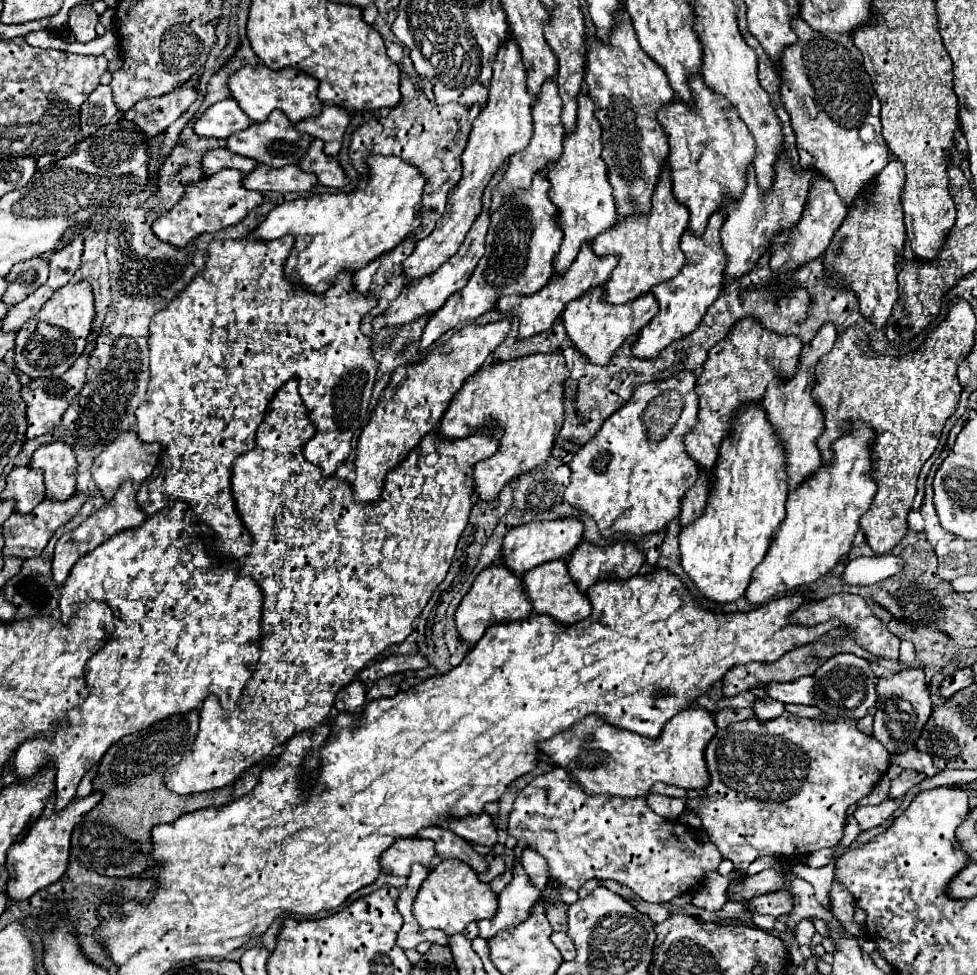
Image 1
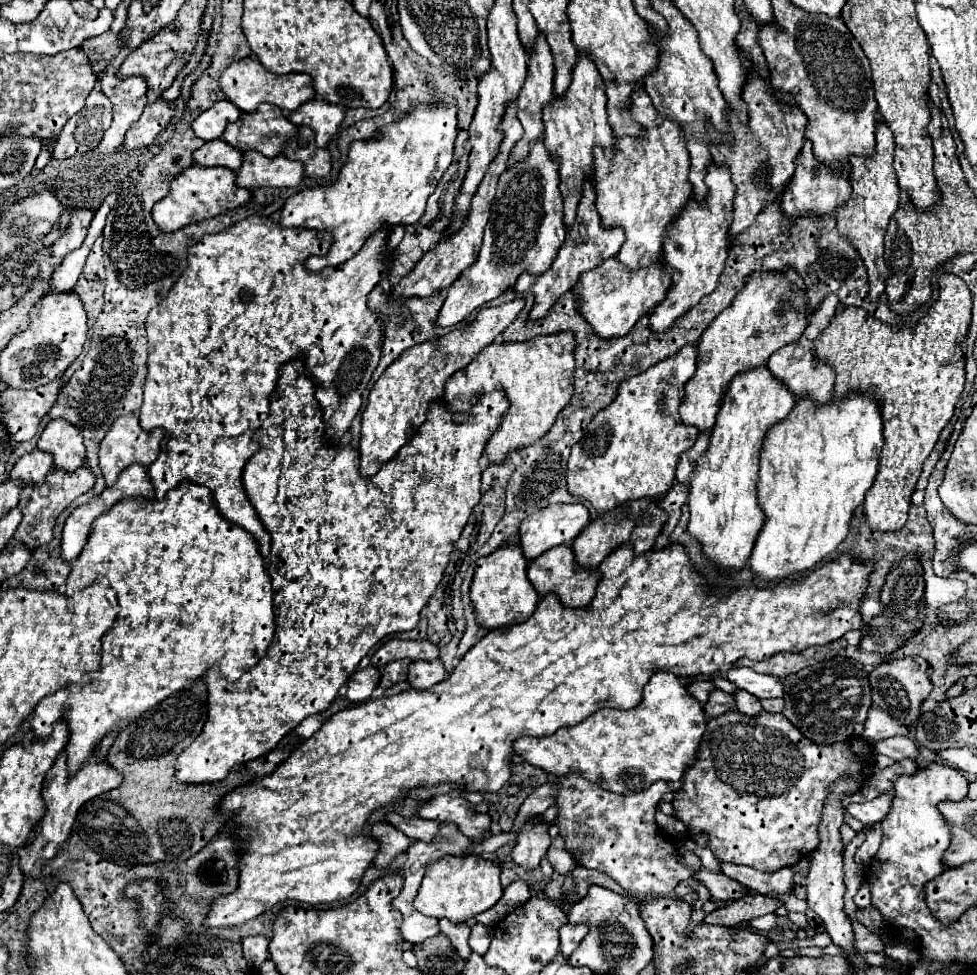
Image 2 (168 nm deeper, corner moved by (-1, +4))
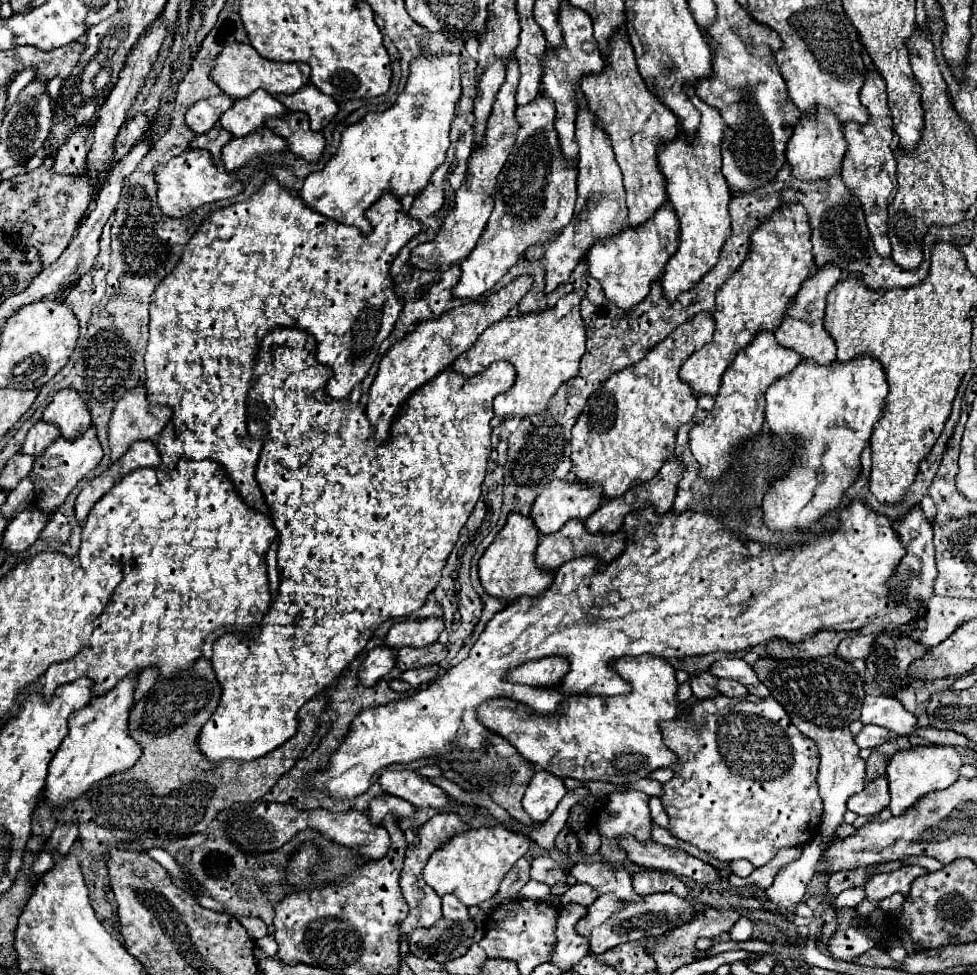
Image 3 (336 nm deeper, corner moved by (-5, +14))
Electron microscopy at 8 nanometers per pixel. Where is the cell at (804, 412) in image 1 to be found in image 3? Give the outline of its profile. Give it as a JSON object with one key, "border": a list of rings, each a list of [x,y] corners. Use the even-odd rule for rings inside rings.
{"border":[[[826,263],[826,265],[818,267],[816,273],[806,277],[800,291],[794,295],[794,299],[782,319],[782,325],[774,331],[774,337],[780,345],[798,351],[804,359],[814,359],[820,365],[828,365],[836,359],[834,339],[824,329],[824,307],[826,307],[826,293],[840,281],[840,273],[842,271],[838,269],[838,265]]]}

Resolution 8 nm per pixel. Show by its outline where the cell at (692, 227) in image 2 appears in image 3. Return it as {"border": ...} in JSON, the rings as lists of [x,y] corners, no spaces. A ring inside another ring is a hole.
{"border":[[[684,85],[684,93],[702,115],[698,133],[694,141],[678,133],[674,141],[668,141],[666,145],[658,147],[658,169],[666,177],[666,193],[680,219],[678,249],[674,257],[670,257],[670,261],[666,263],[664,275],[662,275],[662,289],[668,301],[674,301],[686,289],[692,289],[692,285],[700,281],[702,275],[706,275],[718,263],[718,253],[724,241],[730,237],[728,203],[732,195],[720,171],[720,161],[722,161],[720,141],[722,141],[724,121],[718,109],[706,105],[694,93],[694,87]]]}

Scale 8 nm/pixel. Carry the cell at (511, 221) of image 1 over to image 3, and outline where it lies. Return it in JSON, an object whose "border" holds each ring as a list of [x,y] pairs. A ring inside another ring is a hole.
{"border":[[[538,93],[538,97],[532,103],[516,109],[516,121],[518,121],[520,129],[516,131],[516,143],[510,151],[510,157],[508,157],[506,165],[502,167],[502,173],[498,175],[498,185],[496,185],[496,193],[494,193],[494,201],[496,201],[494,211],[488,219],[488,225],[486,225],[482,237],[478,239],[478,245],[474,247],[470,257],[466,257],[462,261],[462,277],[460,277],[458,285],[454,287],[454,297],[476,299],[484,291],[492,289],[494,283],[524,255],[524,251],[528,247],[540,245],[540,243],[548,241],[550,237],[554,237],[554,233],[558,233],[558,229],[568,225],[568,221],[574,213],[578,169],[574,165],[570,165],[566,161],[566,157],[562,155],[560,141],[556,137],[558,133],[554,129],[554,103],[544,93]]]}

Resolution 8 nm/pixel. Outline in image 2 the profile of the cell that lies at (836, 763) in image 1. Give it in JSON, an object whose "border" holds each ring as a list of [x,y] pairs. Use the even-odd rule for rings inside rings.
{"border":[[[730,711],[722,717],[716,717],[716,719],[708,719],[708,727],[706,727],[706,733],[702,737],[702,743],[698,747],[698,755],[696,755],[696,763],[686,771],[686,777],[684,777],[684,787],[682,791],[676,793],[672,805],[674,805],[674,811],[676,811],[676,817],[688,827],[692,829],[694,833],[706,833],[708,839],[710,839],[710,849],[714,853],[714,857],[718,861],[730,861],[730,863],[736,863],[736,865],[748,865],[748,867],[754,867],[754,869],[760,869],[760,871],[778,871],[782,867],[792,867],[796,865],[802,857],[810,855],[814,849],[818,849],[820,845],[820,833],[818,833],[818,827],[820,827],[820,819],[822,819],[822,809],[824,809],[824,801],[828,797],[828,789],[834,781],[838,779],[854,779],[860,787],[864,785],[864,781],[872,775],[874,771],[874,749],[870,743],[866,743],[864,739],[860,737],[850,737],[846,739],[846,743],[832,743],[832,745],[824,745],[824,743],[814,743],[810,741],[808,737],[802,735],[802,731],[798,727],[794,727],[782,713],[768,713],[764,711],[762,715],[758,717],[750,717],[750,715],[742,715],[740,711]]]}

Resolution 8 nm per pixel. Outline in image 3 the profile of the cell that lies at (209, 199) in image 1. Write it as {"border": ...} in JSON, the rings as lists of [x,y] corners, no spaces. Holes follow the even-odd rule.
{"border":[[[186,149],[186,153],[170,159],[166,165],[158,165],[154,169],[154,181],[158,185],[158,205],[168,217],[190,215],[204,203],[228,199],[244,191],[240,179],[234,173],[220,171],[210,161],[210,153],[206,153],[204,149]]]}

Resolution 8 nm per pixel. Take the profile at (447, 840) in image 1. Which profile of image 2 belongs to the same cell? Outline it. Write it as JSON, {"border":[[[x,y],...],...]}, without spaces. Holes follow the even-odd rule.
{"border":[[[388,813],[386,821],[394,823],[394,827],[398,827],[400,831],[404,831],[406,835],[410,835],[410,839],[414,841],[424,841],[424,843],[432,843],[436,839],[436,835],[440,833],[440,823],[436,821],[426,821],[420,817],[412,817],[412,819],[404,819],[398,813]]]}

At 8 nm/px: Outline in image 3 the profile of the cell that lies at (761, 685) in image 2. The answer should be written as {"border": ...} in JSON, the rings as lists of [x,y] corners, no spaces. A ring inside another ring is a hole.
{"border":[[[720,659],[710,665],[710,673],[714,677],[726,677],[726,679],[736,679],[742,685],[758,683],[758,677],[754,677],[754,671],[744,659]]]}

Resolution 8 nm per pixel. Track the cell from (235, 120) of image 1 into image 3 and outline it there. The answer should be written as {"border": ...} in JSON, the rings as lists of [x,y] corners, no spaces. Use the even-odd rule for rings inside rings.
{"border":[[[224,93],[222,95],[216,95],[216,97],[208,97],[208,99],[202,99],[198,103],[194,103],[188,111],[186,111],[186,127],[192,129],[196,135],[202,135],[206,131],[210,131],[220,115],[224,111],[228,111],[232,107],[232,99],[226,97]]]}

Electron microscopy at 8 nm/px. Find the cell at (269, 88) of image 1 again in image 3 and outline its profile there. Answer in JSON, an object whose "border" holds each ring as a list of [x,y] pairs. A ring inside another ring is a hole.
{"border":[[[232,43],[226,45],[220,55],[214,59],[214,69],[210,73],[210,79],[230,97],[230,99],[244,99],[256,89],[264,89],[270,95],[280,93],[294,93],[306,83],[310,83],[310,67],[306,63],[276,63],[260,57],[256,49],[248,43]]]}

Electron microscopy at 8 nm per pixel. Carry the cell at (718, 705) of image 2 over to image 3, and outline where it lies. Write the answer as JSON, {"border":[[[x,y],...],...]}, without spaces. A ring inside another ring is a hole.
{"border":[[[694,673],[688,677],[688,683],[692,687],[692,693],[696,699],[710,699],[716,697],[718,691],[714,689],[718,679],[714,679],[712,673]]]}

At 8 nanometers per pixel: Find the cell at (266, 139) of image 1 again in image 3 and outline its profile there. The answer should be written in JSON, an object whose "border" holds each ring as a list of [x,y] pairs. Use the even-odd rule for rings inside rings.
{"border":[[[258,89],[246,99],[236,99],[234,105],[222,113],[220,125],[234,137],[244,137],[252,129],[264,127],[268,117],[286,115],[286,107],[270,93]]]}

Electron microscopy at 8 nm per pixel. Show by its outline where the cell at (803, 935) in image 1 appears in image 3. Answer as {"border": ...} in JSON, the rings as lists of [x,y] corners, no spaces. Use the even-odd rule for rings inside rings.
{"border":[[[818,835],[802,847],[802,855],[798,861],[788,863],[778,871],[774,883],[766,889],[766,897],[782,907],[796,907],[806,893],[806,883],[812,879],[820,855],[822,839]]]}

